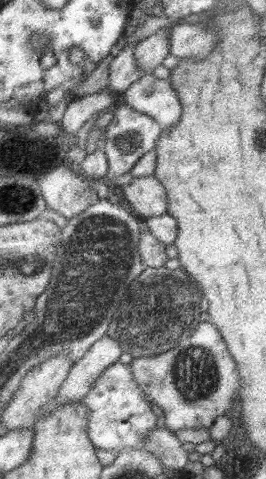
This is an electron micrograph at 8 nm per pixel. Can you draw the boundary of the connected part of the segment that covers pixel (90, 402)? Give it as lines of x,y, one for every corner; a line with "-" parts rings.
114,363
102,373
96,386
81,402
90,419
89,433
94,445
106,451
124,451
124,449
144,449
146,433
158,425
158,415
152,411
140,384
136,382
130,366

